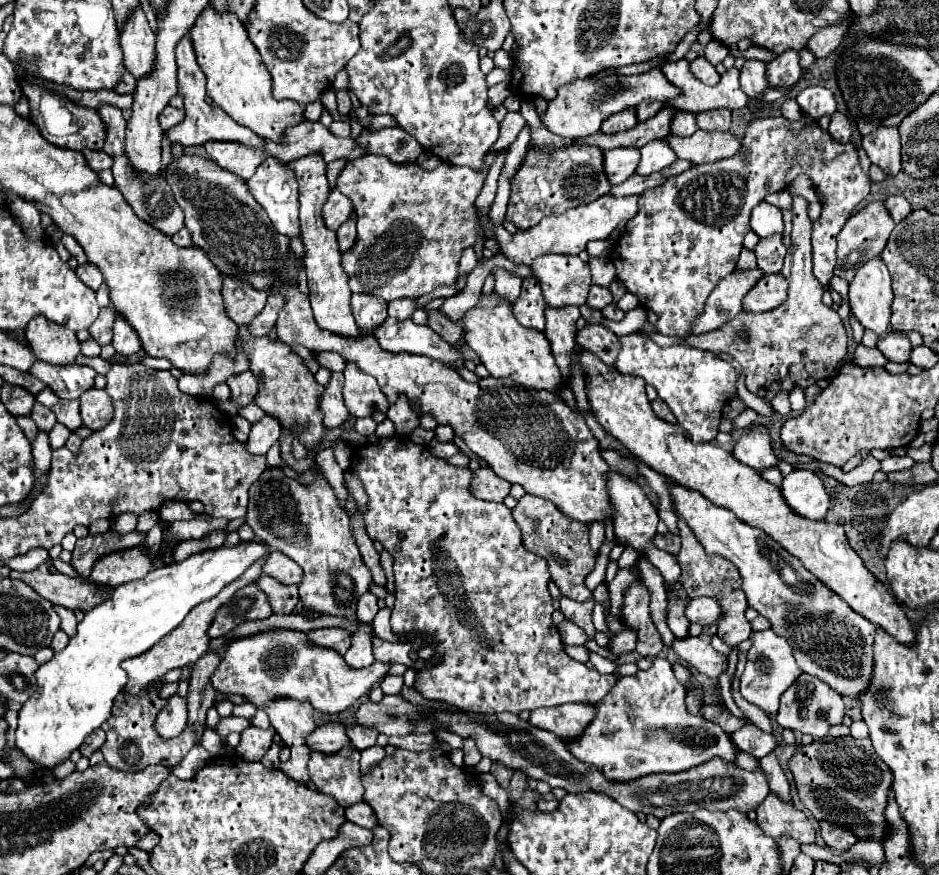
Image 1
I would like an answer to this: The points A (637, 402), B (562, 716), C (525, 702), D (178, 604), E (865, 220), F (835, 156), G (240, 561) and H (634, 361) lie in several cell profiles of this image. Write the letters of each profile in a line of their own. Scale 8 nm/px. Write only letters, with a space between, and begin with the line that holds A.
A
B
C
D G
E
F
H

